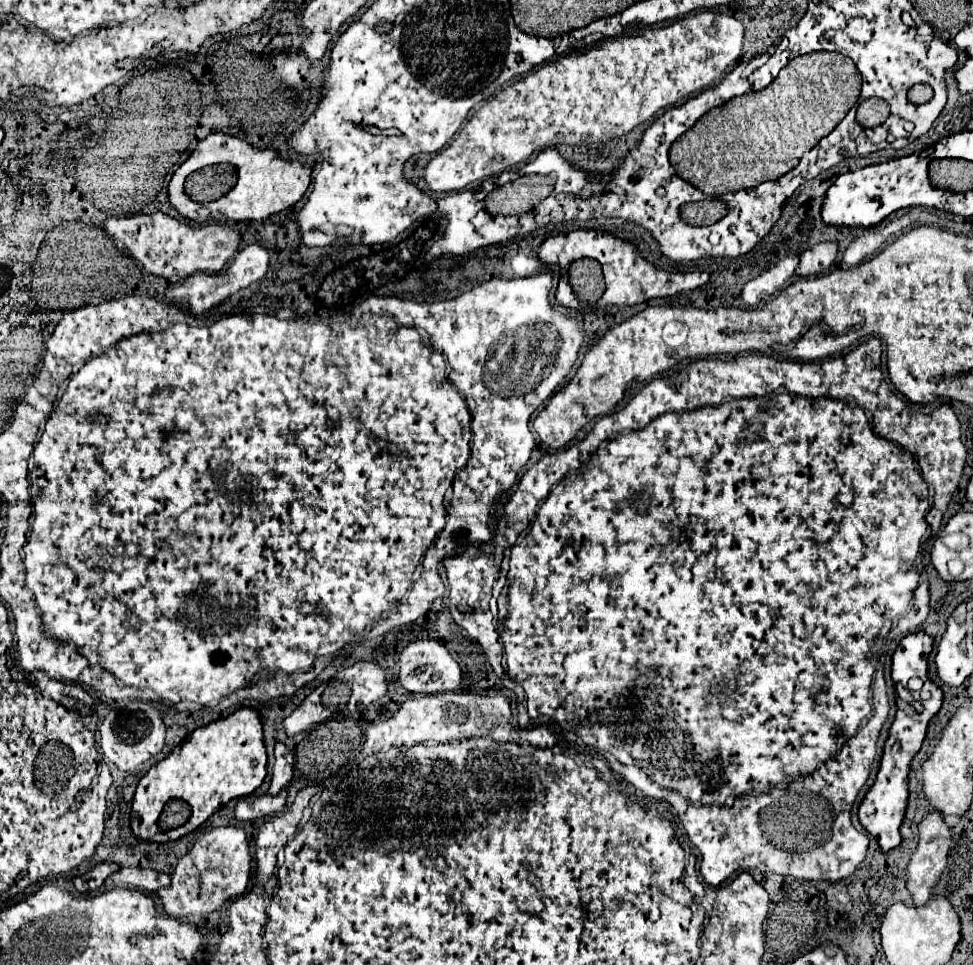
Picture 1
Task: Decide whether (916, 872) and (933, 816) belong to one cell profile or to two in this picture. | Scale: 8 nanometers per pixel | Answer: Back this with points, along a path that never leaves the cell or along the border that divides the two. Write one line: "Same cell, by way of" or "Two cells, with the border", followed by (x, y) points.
Same cell, by way of (916, 866)

